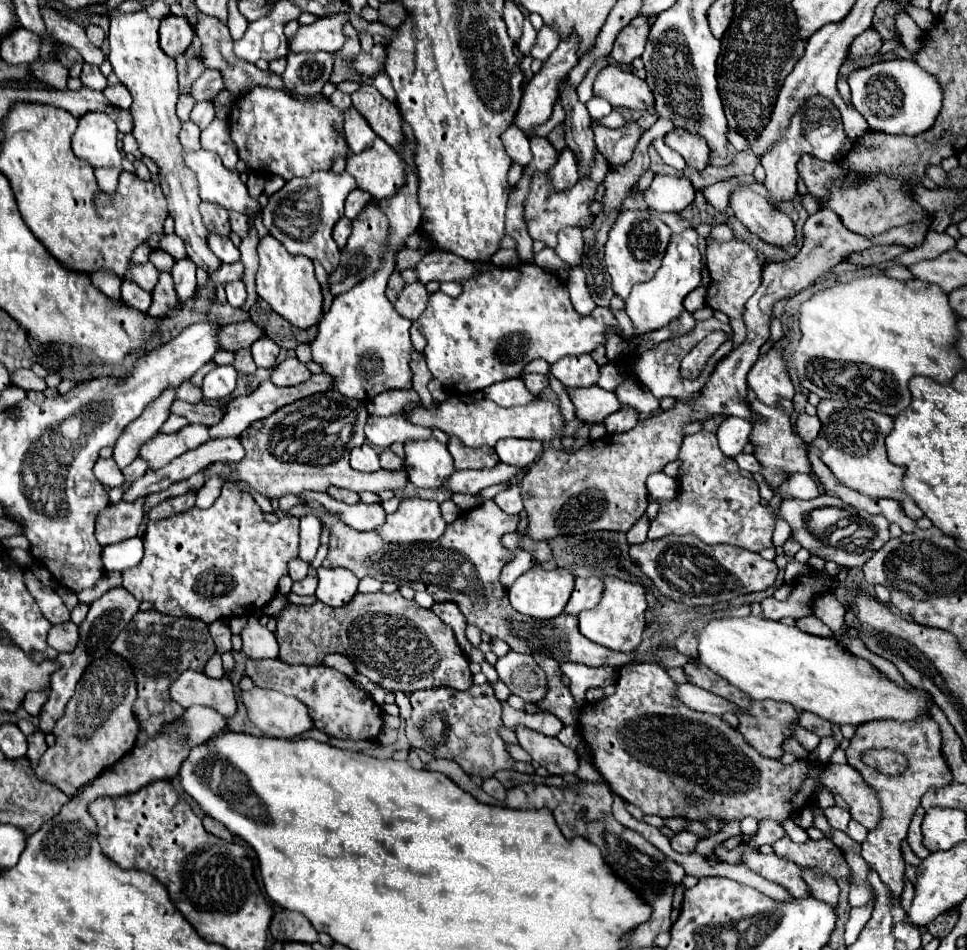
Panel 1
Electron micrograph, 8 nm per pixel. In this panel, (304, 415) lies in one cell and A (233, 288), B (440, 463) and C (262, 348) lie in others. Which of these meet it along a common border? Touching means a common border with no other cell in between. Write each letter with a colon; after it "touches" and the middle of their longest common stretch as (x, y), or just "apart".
A: apart
B: touches (406, 473)
C: apart

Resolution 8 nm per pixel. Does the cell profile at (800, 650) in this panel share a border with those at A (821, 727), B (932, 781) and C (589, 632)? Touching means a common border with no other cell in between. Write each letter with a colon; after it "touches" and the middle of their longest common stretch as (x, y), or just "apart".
A: touches (816, 715)
B: touches (892, 719)
C: apart

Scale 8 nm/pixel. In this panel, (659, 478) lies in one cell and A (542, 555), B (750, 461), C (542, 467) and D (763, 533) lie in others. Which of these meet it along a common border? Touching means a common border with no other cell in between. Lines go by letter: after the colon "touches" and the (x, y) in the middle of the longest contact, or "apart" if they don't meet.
A: apart
B: apart
C: touches (647, 480)
D: touches (674, 494)

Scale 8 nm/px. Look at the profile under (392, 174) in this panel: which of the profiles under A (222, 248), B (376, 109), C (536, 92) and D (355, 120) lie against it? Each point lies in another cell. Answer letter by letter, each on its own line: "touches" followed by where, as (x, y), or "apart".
A: apart
B: touches (385, 141)
C: apart
D: touches (365, 149)

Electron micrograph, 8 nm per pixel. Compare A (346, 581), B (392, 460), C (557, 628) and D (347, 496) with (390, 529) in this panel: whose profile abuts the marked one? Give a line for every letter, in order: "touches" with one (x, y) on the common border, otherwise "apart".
A: apart
B: apart
C: touches (409, 543)
D: apart

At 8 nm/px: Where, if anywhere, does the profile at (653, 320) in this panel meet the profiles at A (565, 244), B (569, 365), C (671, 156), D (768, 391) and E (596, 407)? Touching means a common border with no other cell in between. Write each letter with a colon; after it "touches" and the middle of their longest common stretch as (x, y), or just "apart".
A: apart
B: apart
C: apart
D: apart
E: apart

